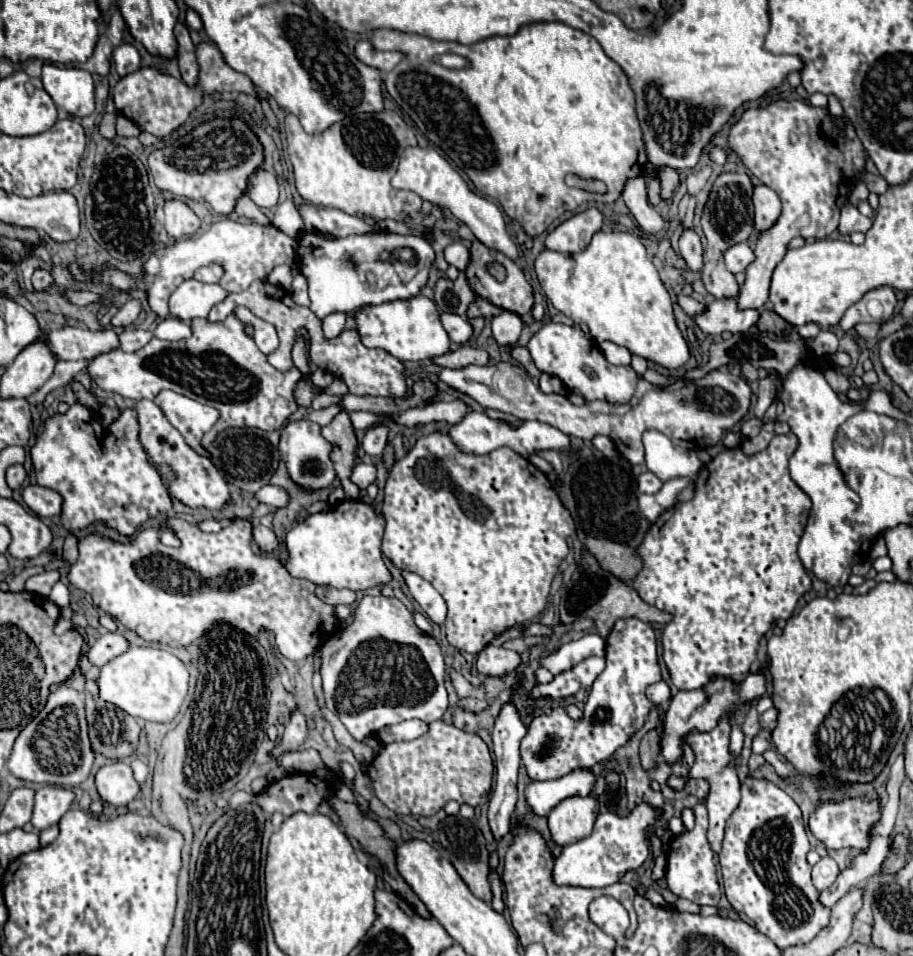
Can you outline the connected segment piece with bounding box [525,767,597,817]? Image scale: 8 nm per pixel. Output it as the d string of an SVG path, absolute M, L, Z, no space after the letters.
M579 767L553 781L531 781L525 787L525 801L535 815L547 817L549 811L563 799L591 795L595 783L597 777L589 769Z

